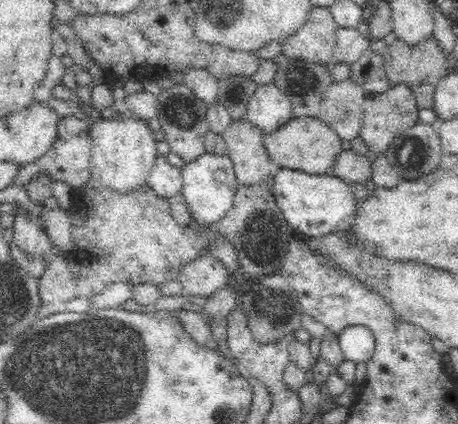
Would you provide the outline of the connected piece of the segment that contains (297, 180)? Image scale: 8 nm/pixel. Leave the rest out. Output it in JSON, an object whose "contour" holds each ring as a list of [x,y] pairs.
{"contour":[[[282,168],[274,171],[274,195],[278,208],[297,235],[326,234],[338,228],[347,216],[356,215],[356,198],[350,185],[351,183],[332,173],[314,175],[301,170]]]}

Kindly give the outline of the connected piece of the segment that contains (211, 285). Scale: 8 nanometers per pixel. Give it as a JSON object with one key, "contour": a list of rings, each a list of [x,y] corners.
{"contour":[[[206,255],[186,264],[177,280],[182,284],[184,294],[208,298],[230,282],[230,273],[214,255]]]}

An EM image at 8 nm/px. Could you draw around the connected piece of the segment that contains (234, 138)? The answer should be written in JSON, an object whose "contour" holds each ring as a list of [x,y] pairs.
{"contour":[[[245,117],[232,119],[221,133],[226,154],[233,160],[238,184],[258,182],[275,170],[264,145],[265,134],[265,130]]]}

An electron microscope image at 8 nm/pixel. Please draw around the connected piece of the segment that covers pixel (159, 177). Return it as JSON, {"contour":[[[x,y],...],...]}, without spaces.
{"contour":[[[163,155],[156,158],[147,179],[158,195],[171,197],[183,188],[181,169],[168,162]]]}

